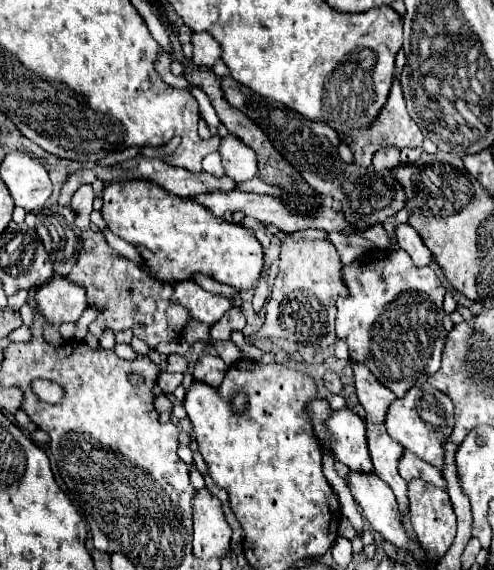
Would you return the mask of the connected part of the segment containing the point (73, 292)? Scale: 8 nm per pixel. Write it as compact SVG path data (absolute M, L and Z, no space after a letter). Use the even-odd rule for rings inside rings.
M54 276L50 282L42 284L36 292L36 302L48 320L46 338L52 346L64 343L58 334L58 326L62 322L78 322L80 314L88 308L84 286L78 286L64 276Z

